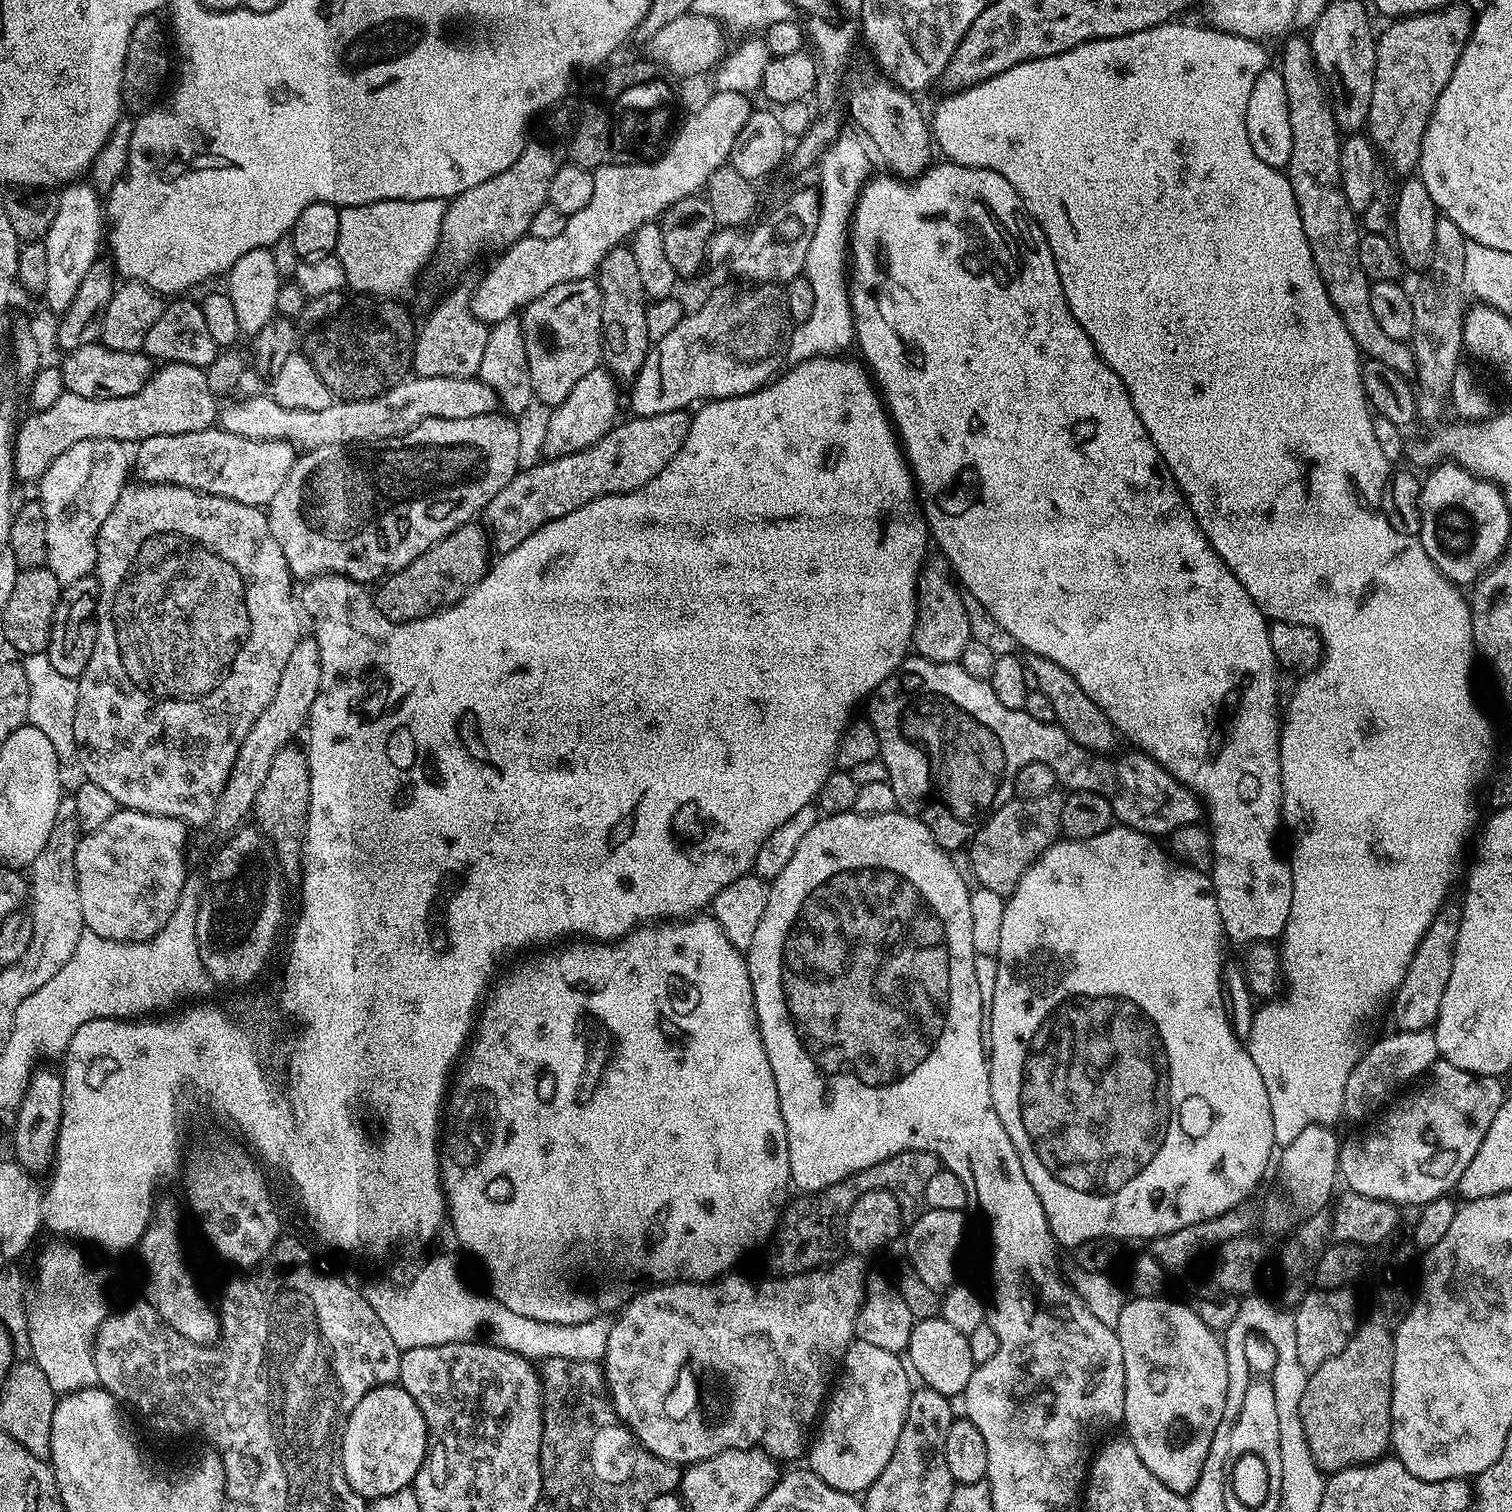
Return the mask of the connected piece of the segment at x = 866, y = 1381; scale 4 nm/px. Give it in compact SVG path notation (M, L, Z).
M861 1339L849 1344L842 1357L844 1373L823 1413L824 1429L820 1441L812 1448L810 1463L817 1475L838 1491L863 1493L882 1474L894 1454L914 1391L914 1384L908 1381L909 1369L900 1359L897 1353L870 1346L870 1342Z

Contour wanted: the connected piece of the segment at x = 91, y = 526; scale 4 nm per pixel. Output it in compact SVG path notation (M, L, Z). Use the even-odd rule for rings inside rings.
M83 440L74 442L54 462L38 481L40 493L38 499L46 514L46 542L48 543L47 567L58 578L60 585L78 582L78 578L86 578L96 571L96 538L100 534L101 518L110 514L114 502L120 497L130 468L130 456L124 453L125 445L118 440Z

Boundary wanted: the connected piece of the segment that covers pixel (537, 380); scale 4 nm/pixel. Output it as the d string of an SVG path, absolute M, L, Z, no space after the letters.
M595 279L562 282L562 286L554 286L554 290L546 290L529 304L523 305L520 325L526 346L526 362L528 363L528 384L532 387L533 397L548 406L555 406L564 401L574 390L574 386L586 374L598 367L602 360L602 337L600 334L600 288Z

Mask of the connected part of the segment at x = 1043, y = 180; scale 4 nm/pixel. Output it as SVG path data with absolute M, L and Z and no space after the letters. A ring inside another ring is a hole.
M1169 22L1169 23L1166 23L1166 24L1159 24L1159 26L1158 26L1158 27L1157 27L1157 28L1147 28L1147 29L1146 29L1146 30L1142 30L1142 31L1141 31L1141 32L1135 32L1135 33L1134 33L1134 34L1126 34L1126 35L1125 35L1125 36L1115 36L1115 37L1114 37L1114 38L1106 38L1106 39L1105 39L1105 40L1091 40L1091 41L1090 41L1090 42L1086 42L1086 43L1085 43L1085 44L1079 44L1079 45L1078 45L1078 46L1074 46L1074 47L1073 47L1073 48L1071 48L1071 49L1070 49L1070 50L1066 50L1066 51L1065 51L1065 52L1063 52L1063 53L1062 53L1062 54L1058 54L1058 55L1057 55L1057 56L1043 56L1043 58L1042 58L1042 59L1041 59L1041 60L1026 60L1026 61L1024 61L1024 63L1023 63L1023 64L1016 64L1016 65L1014 65L1014 67L1012 67L1012 68L1011 68L1011 69L1010 69L1010 70L1006 70L1006 71L1005 71L1005 72L1003 72L1003 73L1002 73L1002 74L998 74L998 75L997 75L997 76L995 76L995 77L994 77L994 78L990 78L990 79L989 79L989 80L984 80L984 81L982 81L982 83L980 83L980 84L976 84L976 85L974 85L974 87L972 87L972 88L965 88L965 89L964 89L964 91L962 91L962 92L958 92L958 93L955 93L955 94L952 94L952 95L949 95L949 97L950 97L950 98L949 98L949 100L948 100L948 101L946 101L946 102L945 102L945 104L944 104L944 105L942 105L942 106L941 106L941 108L940 108L940 109L938 109L938 110L937 110L937 112L936 112L936 117L934 117L934 118L933 118L933 117L931 117L931 120L930 120L930 128L931 128L931 131L932 131L932 132L933 132L933 133L934 133L934 140L935 140L935 143L936 143L936 144L937 144L937 145L938 145L938 148L939 148L939 151L940 151L940 148L941 148L941 150L942 150L942 151L944 151L944 152L945 152L945 154L946 154L946 155L948 155L948 156L945 156L945 157L947 157L947 159L948 159L948 160L949 160L949 161L951 161L951 163L953 163L953 164L961 164L961 165L962 165L962 166L966 166L966 167L967 167L967 168L989 168L989 169L990 169L990 170L994 170L994 171L995 171L995 172L997 172L997 173L998 173L998 174L1002 174L1002 178L1006 178L1006 182L1010 182L1010 183L1011 183L1011 184L1012 184L1012 185L1013 185L1013 186L1014 186L1014 190L1015 190L1015 191L1016 191L1016 192L1017 192L1017 193L1018 193L1018 195L1020 195L1020 199L1021 199L1021 200L1023 200L1023 201L1024 201L1024 206L1025 206L1025 209L1026 209L1026 211L1027 211L1027 213L1028 213L1028 215L1029 215L1029 216L1031 216L1031 217L1032 217L1032 219L1033 219L1033 220L1035 220L1035 221L1036 221L1036 223L1037 223L1037 224L1039 224L1039 226L1040 226L1040 228L1041 228L1041 229L1042 229L1042 230L1043 230L1043 231L1044 231L1044 237L1045 237L1045 238L1047 238L1047 239L1048 239L1048 245L1049 245L1049 246L1050 246L1050 250L1051 250L1051 251L1052 251L1052 253L1053 253L1053 254L1054 254L1054 258L1055 258L1055 259L1056 259L1056 269L1057 269L1057 270L1058 270L1058 278L1059 278L1059 279L1060 279L1060 281L1061 281L1061 282L1062 282L1062 290L1063 290L1063 291L1064 291L1064 297L1065 297L1065 298L1066 298L1066 302L1067 302L1067 303L1068 303L1068 309L1069 309L1069 310L1070 310L1070 314L1074 314L1074 318L1075 318L1075 319L1076 319L1076 321L1077 321L1077 322L1078 322L1078 323L1079 323L1079 324L1080 324L1080 325L1081 325L1081 326L1082 326L1082 330L1086 330L1086 334L1087 334L1087 335L1088 335L1088 336L1089 336L1089 337L1090 337L1090 338L1091 338L1091 339L1092 339L1092 344L1093 344L1093 345L1094 345L1094 347L1095 347L1095 348L1096 348L1096 349L1097 349L1097 350L1098 350L1098 351L1100 351L1100 356L1101 356L1101 357L1102 357L1102 358L1103 358L1103 360L1104 360L1104 361L1105 361L1105 362L1107 362L1107 363L1108 363L1108 364L1109 364L1109 365L1110 365L1110 367L1112 367L1112 368L1113 368L1113 370L1114 370L1114 371L1115 371L1115 372L1116 372L1116 373L1117 373L1117 374L1118 374L1118 378L1119 378L1119 379L1120 379L1120 380L1121 380L1121 381L1122 381L1122 382L1123 382L1123 383L1124 383L1124 389L1125 389L1125 390L1127 390L1127 391L1128 391L1128 393L1129 393L1129 394L1130 394L1130 402L1131 402L1131 403L1132 403L1132 405L1133 405L1133 406L1134 406L1134 410L1135 410L1135 411L1136 411L1136 413L1137 413L1137 414L1138 414L1138 418L1142 418L1142 422L1143 422L1143 423L1144 423L1144 425L1145 425L1145 426L1146 426L1146 430L1147 430L1147 431L1148 431L1148 433L1149 433L1149 434L1150 434L1150 438L1151 438L1151 439L1152 439L1152 441L1153 441L1153 442L1154 442L1154 446L1155 446L1155 447L1156 447L1156 448L1157 448L1157 450L1158 450L1158 451L1159 451L1159 452L1160 452L1160 457L1162 457L1162 459L1164 459L1164 464L1165 464L1165 465L1166 465L1166 466L1167 466L1167 467L1168 467L1168 470L1169 470L1169 472L1171 472L1171 474L1172 474L1172 479L1173 479L1173 480L1175 480L1175 482L1176 482L1176 485L1177 485L1177 486L1179 486L1179 488L1180 488L1180 492L1181 492L1181 494L1183 494L1183 495L1184 495L1184 498L1185 498L1185 500L1187 500L1187 501L1188 501L1188 507L1189 507L1189 508L1191 508L1191 509L1192 509L1192 512L1193 512L1193 513L1194 513L1194 514L1195 514L1195 515L1196 515L1196 521L1197 521L1197 522L1198 522L1198 526L1199 526L1199 527L1200 527L1200 529L1202 529L1202 531L1203 531L1203 532L1204 532L1204 537L1205 537L1205 538L1206 538L1206 539L1208 539L1208 541L1209 541L1209 542L1210 542L1210 546L1211 546L1211 547L1212 547L1212 549L1214 549L1214 550L1215 550L1215 551L1216 551L1216 552L1217 552L1217 554L1219 554L1219 555L1220 555L1220 557L1221 557L1221 558L1222 558L1222 562L1226 562L1226 566L1227 566L1227 567L1228 567L1228 569L1229 569L1229 570L1231 570L1231 571L1232 571L1232 573L1233 573L1233 574L1235 574L1235 576L1236 576L1236 577L1237 577L1237 578L1238 578L1238 582L1242 582L1242 586L1243 586L1243 587L1244 587L1244 589L1245 589L1245 590L1246 590L1246 594L1250 594L1250 598L1254 598L1254 602L1255 602L1255 603L1256 603L1256 604L1257 604L1257 606L1259 606L1259 607L1260 607L1260 609L1261 609L1261 610L1263 610L1263 611L1264 611L1264 614L1265 614L1265 617L1267 617L1267 619L1268 619L1268 620L1269 620L1269 621L1273 621L1273 620L1285 620L1285 621L1286 621L1286 622L1290 622L1290 623L1291 623L1291 624L1310 624L1310 625L1312 625L1312 629L1313 629L1313 630L1314 630L1314 631L1316 631L1316 632L1319 632L1319 633L1321 633L1321 634L1322 634L1322 655L1321 655L1321 658L1320 658L1320 662L1326 662L1326 658L1327 658L1327 660L1328 660L1328 668L1360 668L1360 669L1361 669L1361 670L1362 670L1362 671L1363 671L1363 672L1368 672L1368 673L1370 673L1370 674L1371 674L1371 676L1392 676L1392 684L1400 684L1400 676L1416 676L1416 681L1418 681L1418 683L1420 683L1420 684L1424 684L1424 692L1432 692L1432 684L1440 684L1440 688L1452 688L1452 698L1464 698L1464 640L1469 640L1469 639L1470 639L1470 637L1471 637L1471 636L1472 636L1472 610L1471 610L1471 607L1470 607L1470 604L1469 604L1469 601L1468 601L1468 600L1467 600L1467 599L1466 599L1466 596L1463 596L1463 594L1462 594L1462 593L1460 593L1460 592L1463 592L1463 591L1461 591L1461 589L1460 589L1460 588L1459 588L1459 587L1457 587L1457 585L1455 585L1455 584L1453 584L1453 583L1452 583L1452 581L1450 581L1450 580L1448 580L1448 579L1447 579L1447 577L1445 577L1445 576L1443 576L1443 575L1442 575L1442 574L1441 574L1441 573L1440 573L1440 571L1439 571L1439 570L1438 570L1438 569L1436 569L1436 567L1435 567L1435 566L1434 566L1434 562L1433 562L1433 561L1432 561L1432 559L1431 559L1431 558L1430 558L1430 554L1426 554L1426 550L1425 550L1425 549L1424 549L1424 547L1423 547L1423 546L1422 546L1422 542L1421 542L1421 541L1420 541L1420 540L1419 540L1419 538L1417 538L1417 537L1416 537L1416 536L1415 536L1415 535L1412 535L1412 534L1409 534L1409 533L1407 533L1407 532L1400 532L1400 531L1398 531L1398 530L1397 530L1397 528L1396 528L1396 527L1395 527L1395 526L1394 526L1394 525L1392 525L1392 522L1391 522L1391 520L1389 520L1389 519L1388 519L1388 517L1387 517L1387 515L1385 515L1385 513L1384 513L1384 512L1383 512L1383 511L1382 511L1382 501L1383 501L1383 498L1384 498L1384 487L1386 487L1386 486L1387 486L1387 485L1388 485L1388 478L1389 478L1389 475L1390 475L1390 463L1389 463L1389 462L1388 462L1388 460L1387 460L1387 458L1386 458L1386 456L1385 456L1385 454L1382 454L1382 448L1381 448L1381 447L1380 447L1380 446L1379 446L1379 444L1378 444L1378 441L1377 441L1377 439L1376 439L1376 437L1375 437L1375 436L1374 436L1374 426L1373 426L1373 425L1372 425L1372 420L1373 420L1373 417L1374 417L1374 412L1373 412L1373 409L1372 409L1372 408L1371 408L1371 407L1370 407L1370 405L1369 405L1369 403L1368 403L1368 396L1367 396L1367 394L1365 394L1365 393L1364 393L1364 383L1363 383L1363 382L1362 382L1362 378L1361 378L1361 377L1360 377L1360 369L1361 369L1361 367L1362 367L1362 353L1361 353L1361 351L1360 351L1360 349L1359 349L1359 348L1357 348L1357 346L1356 346L1356 343L1355 343L1355 342L1354 342L1354 338L1350 338L1350 330L1346 330L1346 326L1345 326L1345 325L1344 325L1344 323L1343 323L1343 322L1342 322L1342 318L1341 318L1341 317L1340 317L1340 315L1339 315L1339 314L1338 314L1338 310L1337 310L1337 309L1336 309L1336 307L1335 307L1335 306L1334 306L1334 302L1330 302L1330 294L1329 294L1329 293L1328 293L1328 291L1327 291L1327 290L1326 290L1326 286L1325 286L1325 285L1324 285L1324 283L1323 283L1323 282L1322 282L1322 278L1321 278L1321 277L1320 277L1320 275L1319 275L1319 274L1318 274L1318 270L1317 270L1317 269L1316 269L1316 263L1315 263L1315 262L1314 262L1314 258L1313 258L1313 257L1312 257L1312 251L1311 251L1311 250L1310 250L1310 242L1306 242L1306 234L1305 234L1305 233L1304 233L1304 231L1303 231L1303 230L1302 230L1302 218L1301 218L1301 217L1300 217L1300 215L1299 215L1299 214L1298 214L1298 206L1297 206L1297 205L1296 205L1296 199L1295 199L1295 198L1294 198L1294 190L1293 190L1293 189L1292 189L1292 187L1291 187L1291 186L1290 186L1290 182L1289 182L1289 181L1288 181L1288 178L1287 178L1287 175L1285 175L1285 173L1284 173L1284 172L1283 172L1283 171L1280 171L1280 170L1277 170L1277 169L1275 169L1275 168L1271 168L1271 167L1270 167L1270 166L1266 166L1266 165L1265 165L1265 164L1264 164L1264 163L1262 163L1262 162L1261 162L1261 160L1260 160L1260 159L1259 159L1259 158L1258 158L1258 157L1257 157L1257 156L1256 156L1256 155L1255 155L1255 154L1254 154L1254 150L1253 150L1253 149L1252 149L1252 147L1251 147L1251 146L1250 146L1250 142L1249 142L1249 141L1248 141L1248 131L1247 131L1247 130L1246 130L1246 122L1245 122L1245 121L1244 121L1244 119L1245 119L1245 118L1246 118L1246 106L1247 106L1247 105L1248 105L1248 103L1249 103L1249 102L1250 102L1250 90L1251 90L1251 89L1252 89L1252 81L1253 81L1253 80L1256 80L1256 79L1257 79L1257 78L1259 78L1259 77L1260 77L1260 74L1261 74L1261 71L1262 71L1262 66L1264 66L1264 65L1260 65L1260 63L1262 63L1262 64L1264 64L1264 63L1266 63L1266 62L1267 62L1267 60L1268 60L1268 56L1267 56L1267 54L1266 54L1266 53L1264 53L1264 52L1262 52L1262 53L1260 53L1260 52L1259 52L1259 50L1258 50L1258 49L1256 49L1256 48L1259 48L1259 47L1256 47L1256 46L1254 46L1254 44L1253 44L1253 41L1250 41L1250 40L1241 40L1241 39L1239 39L1239 38L1237 38L1237 36L1235 36L1235 35L1234 35L1234 34L1230 34L1230 33L1229 33L1229 32L1218 32L1218 31L1216 31L1216 29L1215 29L1215 28L1213 28L1213 27L1211 27L1211 26L1203 26L1203 27L1204 27L1204 28L1195 28L1195 26L1194 26L1194 25L1192 25L1192 24L1176 24L1176 23L1180 23L1180 22ZM1352 560L1356 560L1356 572L1364 572L1364 564L1368 564L1368 572L1372 572L1372 580L1384 580L1384 588L1380 588L1380 592L1384 592L1384 596L1352 596L1352 588L1340 588L1340 580L1344 580L1344 572L1348 572L1348 568L1340 568L1340 564L1352 564Z

